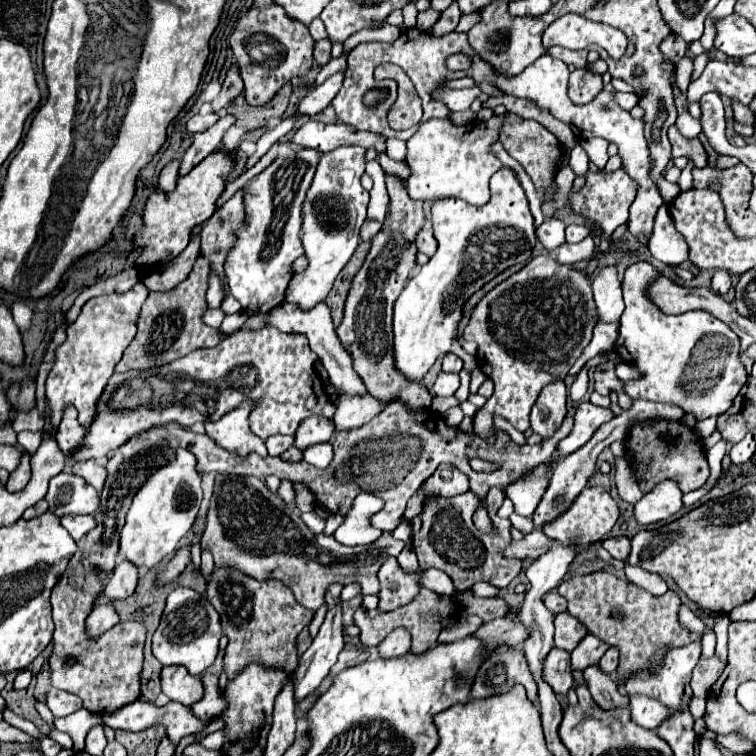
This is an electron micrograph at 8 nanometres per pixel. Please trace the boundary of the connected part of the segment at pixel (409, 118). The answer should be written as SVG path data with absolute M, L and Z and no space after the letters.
M399 89L399 97L389 111L389 127L409 129L421 121L421 99L415 89Z

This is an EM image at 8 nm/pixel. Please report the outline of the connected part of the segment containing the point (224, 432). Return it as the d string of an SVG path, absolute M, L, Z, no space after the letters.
M247 403L239 405L231 413L223 415L219 421L205 423L205 431L219 447L223 447L229 453L237 453L239 457L247 457L249 453L267 457L265 441L253 435L249 429L247 417L249 417L251 407L253 405L247 405Z

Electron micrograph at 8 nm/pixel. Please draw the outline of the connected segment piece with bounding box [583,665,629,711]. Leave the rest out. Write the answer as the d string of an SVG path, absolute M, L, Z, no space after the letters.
M591 665L589 669L583 671L585 683L591 691L593 701L597 701L597 705L605 711L615 709L615 707L627 707L629 705L629 697L617 693L617 683L611 679L611 675L605 675L597 665Z

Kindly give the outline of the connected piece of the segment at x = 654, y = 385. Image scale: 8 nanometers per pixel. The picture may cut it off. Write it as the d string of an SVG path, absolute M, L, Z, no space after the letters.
M649 261L631 263L623 275L625 311L613 351L641 373L639 379L625 381L623 389L631 399L677 405L697 421L717 417L731 407L733 397L747 381L739 337L729 325L705 311L687 311L681 315L661 313L649 299L649 285L657 277L661 273Z

